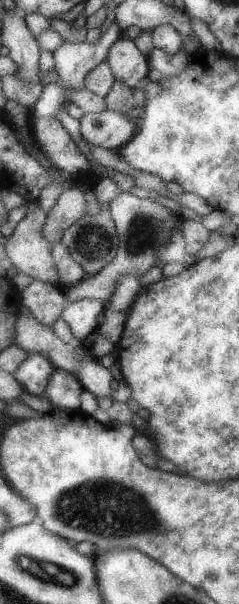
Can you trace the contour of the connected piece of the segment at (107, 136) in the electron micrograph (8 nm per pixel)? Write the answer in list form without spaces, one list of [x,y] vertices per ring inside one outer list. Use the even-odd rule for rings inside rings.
[[[105,109],[83,116],[79,121],[80,134],[91,146],[115,150],[130,141],[136,121],[133,113],[125,115]]]

